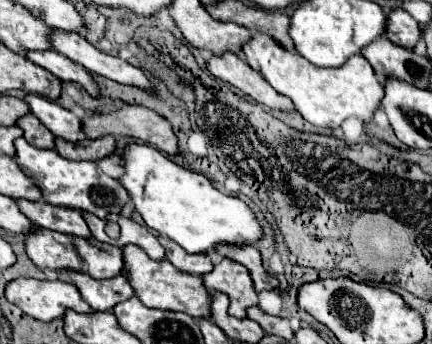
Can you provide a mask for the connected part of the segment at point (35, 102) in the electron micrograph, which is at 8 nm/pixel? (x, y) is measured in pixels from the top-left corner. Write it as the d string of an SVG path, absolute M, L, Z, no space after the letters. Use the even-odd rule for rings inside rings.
M29 94L25 98L31 112L57 136L67 142L79 142L81 138L81 118L71 110L61 108L57 102L51 102L39 94Z

